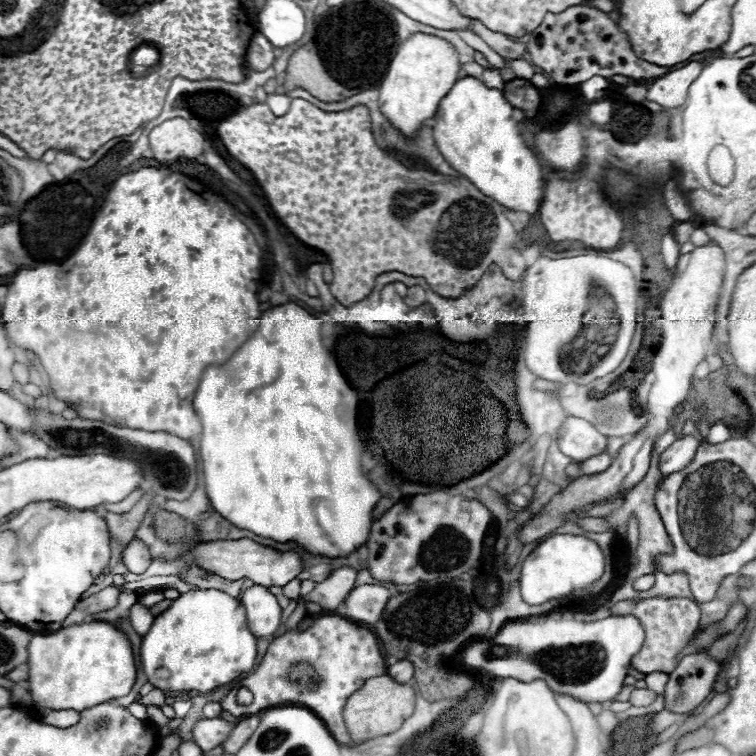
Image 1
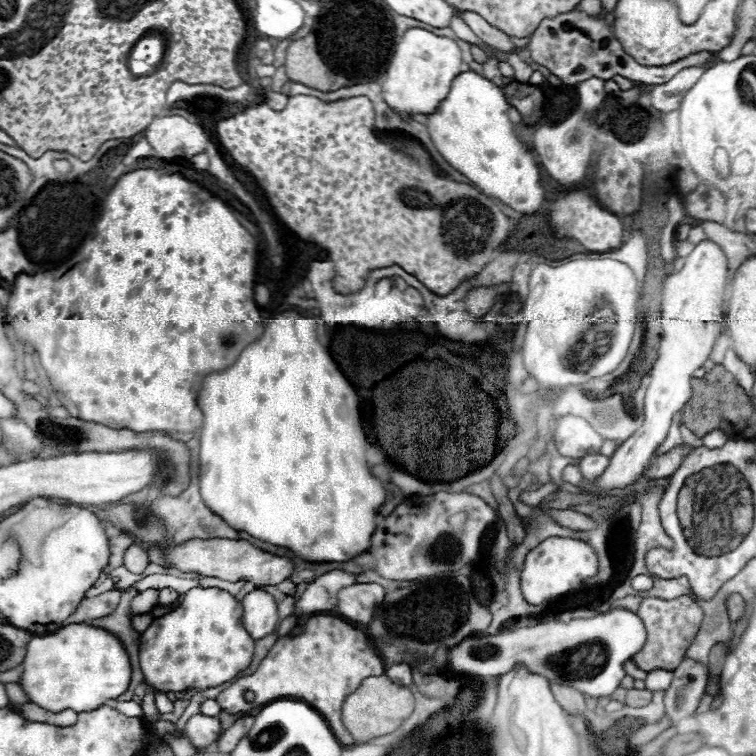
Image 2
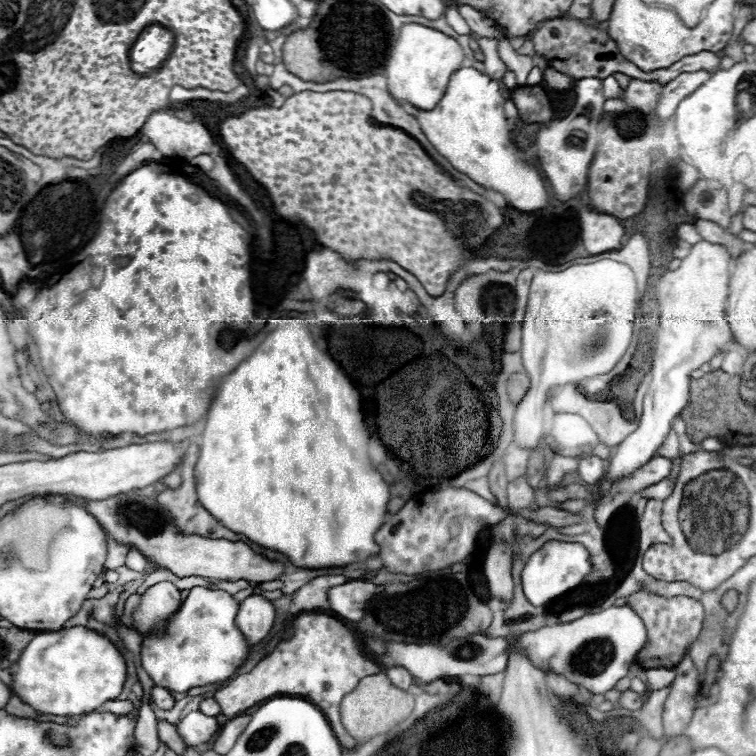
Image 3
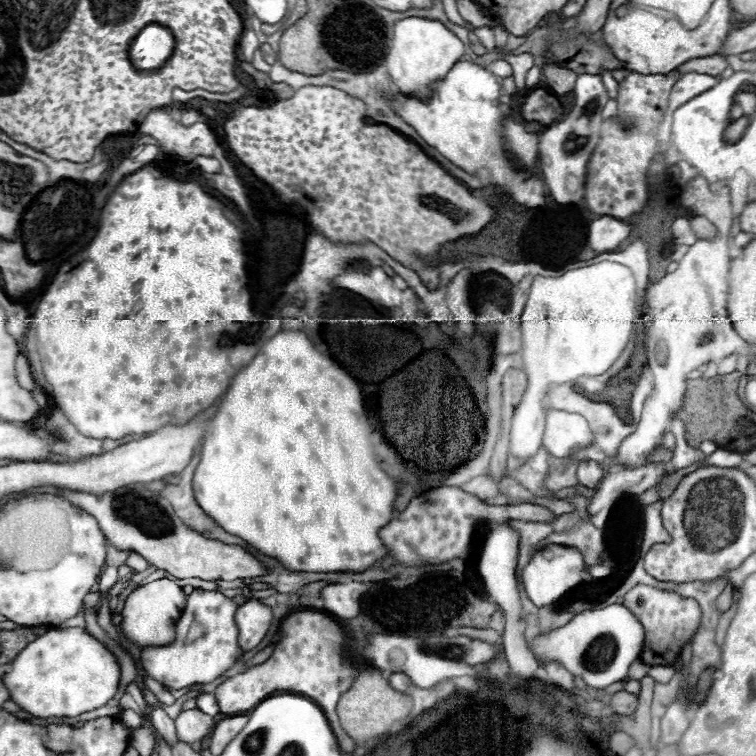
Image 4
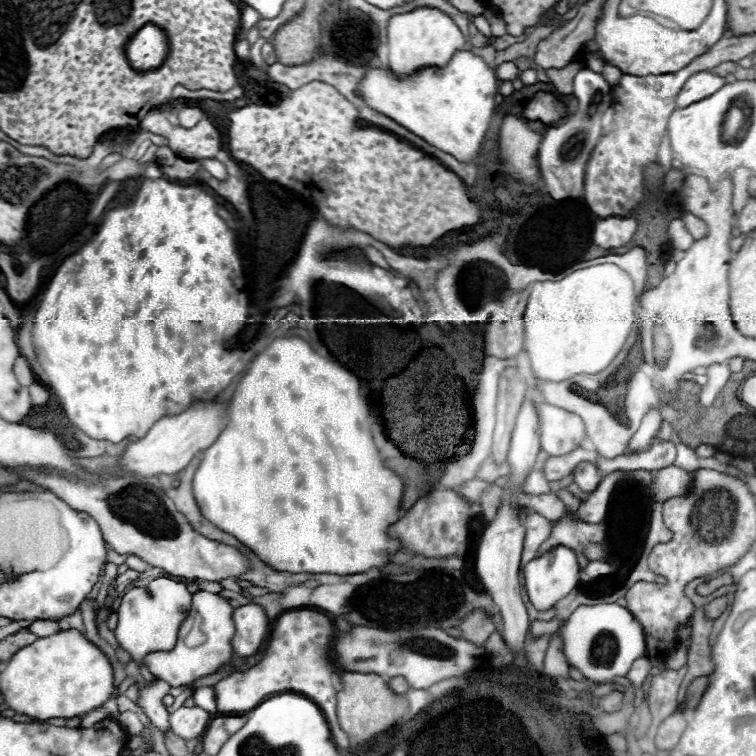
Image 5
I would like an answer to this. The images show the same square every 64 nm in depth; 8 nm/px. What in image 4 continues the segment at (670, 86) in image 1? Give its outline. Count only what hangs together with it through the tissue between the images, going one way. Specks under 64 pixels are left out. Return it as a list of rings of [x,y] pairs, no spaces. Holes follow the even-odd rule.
[[[690,72],[690,74],[680,76],[676,80],[676,84],[672,86],[672,92],[670,92],[670,98],[668,98],[668,110],[676,110],[680,104],[694,98],[698,92],[704,92],[706,88],[710,88],[716,82],[718,82],[718,78],[710,76],[710,74]]]

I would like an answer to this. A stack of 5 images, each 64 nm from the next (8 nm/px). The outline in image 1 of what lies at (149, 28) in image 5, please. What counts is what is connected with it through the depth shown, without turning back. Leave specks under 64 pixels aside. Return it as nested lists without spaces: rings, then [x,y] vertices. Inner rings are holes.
[[[142,44],[142,46],[140,46],[138,50],[134,50],[134,54],[132,54],[132,62],[134,62],[134,64],[142,64],[142,66],[152,66],[152,64],[158,62],[158,58],[160,58],[158,50],[156,50],[154,46],[150,46],[150,44]]]

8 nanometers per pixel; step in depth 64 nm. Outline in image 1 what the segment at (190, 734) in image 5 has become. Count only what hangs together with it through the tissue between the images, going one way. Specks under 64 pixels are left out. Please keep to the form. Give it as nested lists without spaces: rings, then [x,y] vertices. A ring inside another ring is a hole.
[[[214,718],[214,720],[198,720],[192,728],[192,736],[194,736],[194,742],[204,750],[204,752],[210,752],[214,750],[216,746],[222,746],[230,732],[234,730],[234,724],[222,720],[222,718]]]

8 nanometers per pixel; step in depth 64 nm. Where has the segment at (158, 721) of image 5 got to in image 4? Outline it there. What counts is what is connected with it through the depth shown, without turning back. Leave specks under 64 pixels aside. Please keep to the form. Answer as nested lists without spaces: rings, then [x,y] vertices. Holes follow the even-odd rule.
[[[156,708],[152,710],[152,724],[158,732],[158,736],[162,736],[166,740],[166,744],[174,746],[178,742],[178,736],[176,736],[176,728],[174,728],[174,720],[168,718],[168,714],[162,710],[162,708]]]

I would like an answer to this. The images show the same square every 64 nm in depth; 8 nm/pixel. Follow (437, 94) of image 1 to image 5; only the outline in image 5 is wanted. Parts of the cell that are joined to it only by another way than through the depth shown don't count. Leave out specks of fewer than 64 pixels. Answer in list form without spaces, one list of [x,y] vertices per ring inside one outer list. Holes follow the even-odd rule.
[[[418,8],[414,12],[398,14],[388,24],[388,66],[398,78],[412,76],[422,68],[444,68],[454,52],[464,50],[466,40],[456,24],[442,12],[432,8]]]

